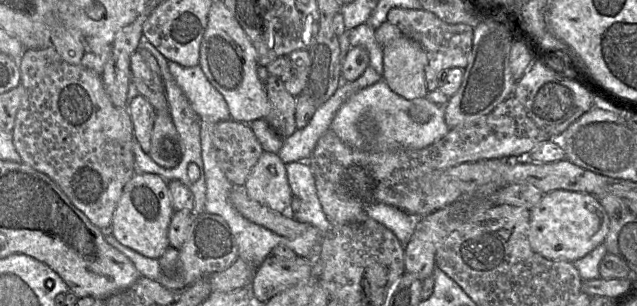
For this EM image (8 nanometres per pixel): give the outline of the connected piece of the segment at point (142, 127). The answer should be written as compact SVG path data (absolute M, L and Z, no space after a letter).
M138 94L129 102L128 112L133 126L133 136L142 150L148 154L156 111L144 96Z

